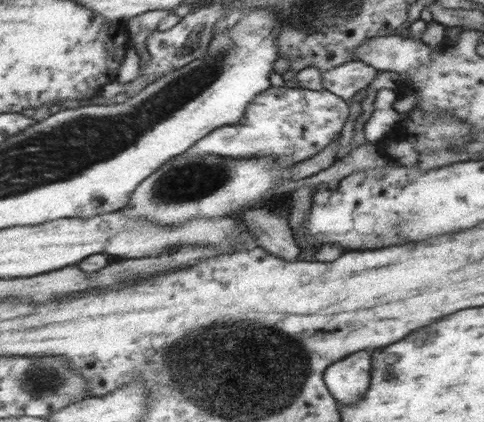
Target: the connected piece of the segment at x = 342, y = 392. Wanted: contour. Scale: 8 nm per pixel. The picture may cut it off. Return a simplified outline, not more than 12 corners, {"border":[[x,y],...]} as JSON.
{"border":[[356,353],[328,368],[338,401],[360,403],[372,385],[372,353]]}

